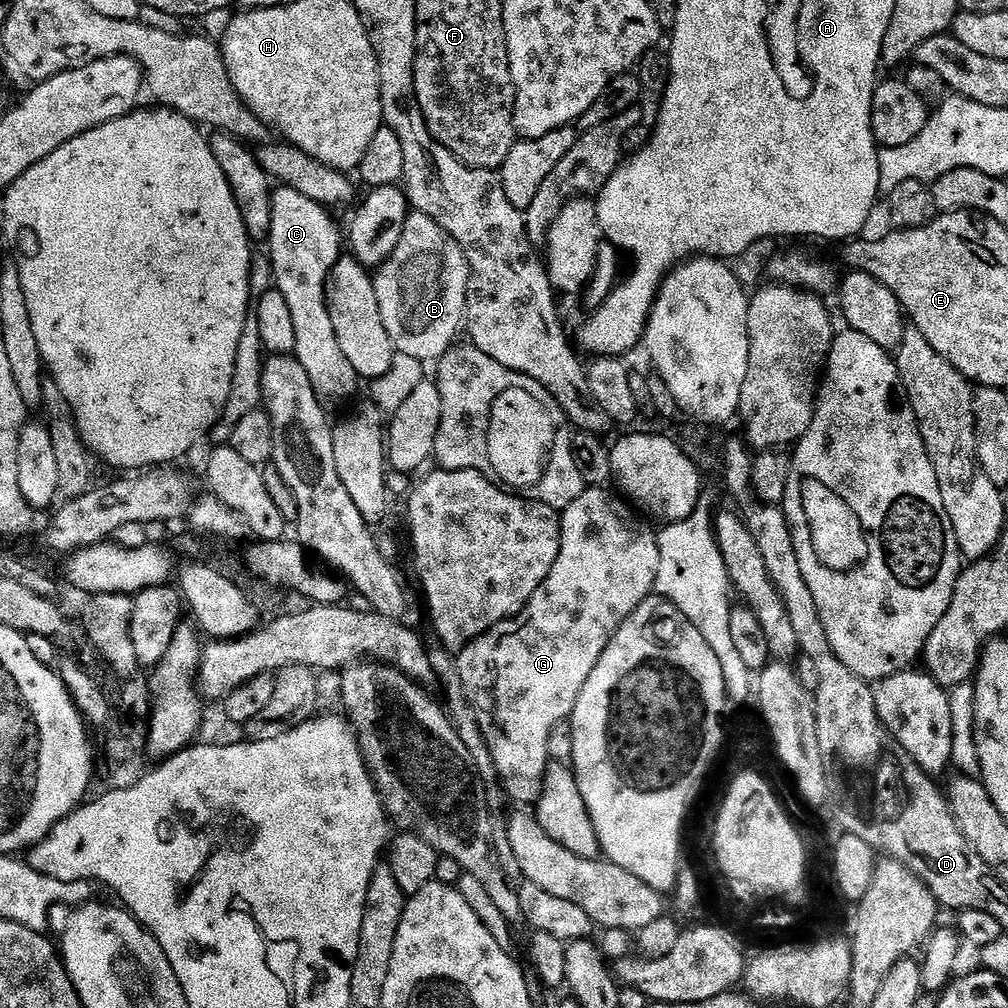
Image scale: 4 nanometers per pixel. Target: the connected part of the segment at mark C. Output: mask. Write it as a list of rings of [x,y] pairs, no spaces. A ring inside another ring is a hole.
[[[277,187],[272,200],[273,222],[266,246],[275,287],[282,298],[286,298],[294,317],[294,355],[302,362],[306,374],[310,374],[310,386],[314,386],[314,394],[325,409],[340,408],[362,385],[362,378],[354,366],[350,366],[346,354],[342,354],[342,346],[338,346],[338,334],[334,334],[334,322],[330,322],[326,298],[328,275],[342,255],[340,228],[332,221],[333,213],[329,209],[314,202],[314,198],[306,198],[306,194],[298,194],[298,190]]]

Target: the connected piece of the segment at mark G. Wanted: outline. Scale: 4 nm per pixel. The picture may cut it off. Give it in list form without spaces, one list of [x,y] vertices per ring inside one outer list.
[[[600,486],[585,487],[582,495],[574,502],[570,502],[568,508],[563,509],[560,518],[560,553],[554,562],[554,570],[550,570],[546,582],[542,582],[542,586],[538,586],[538,590],[534,590],[527,606],[512,619],[503,620],[501,624],[495,624],[489,632],[483,632],[477,640],[470,641],[458,653],[458,671],[461,680],[469,689],[477,688],[484,695],[484,708],[477,707],[475,713],[476,719],[480,722],[480,731],[483,732],[484,739],[488,741],[488,751],[492,754],[495,771],[498,776],[500,772],[501,778],[504,779],[504,784],[508,787],[509,798],[517,800],[520,803],[517,805],[520,806],[535,805],[536,799],[542,794],[544,774],[550,763],[548,759],[550,730],[554,730],[554,726],[565,723],[571,717],[574,706],[578,702],[578,694],[582,694],[582,686],[586,686],[594,666],[598,666],[598,658],[602,658],[606,646],[612,641],[612,635],[620,629],[620,624],[643,600],[647,600],[653,595],[656,587],[658,542],[656,541],[655,529],[652,530],[621,495],[617,493],[611,495],[604,491],[608,490]]]

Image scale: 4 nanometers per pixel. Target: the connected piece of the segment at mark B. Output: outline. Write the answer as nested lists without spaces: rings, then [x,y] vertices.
[[[413,211],[402,230],[402,238],[398,238],[398,246],[394,246],[394,254],[390,254],[388,261],[380,265],[374,279],[378,310],[382,314],[386,334],[390,334],[392,339],[392,347],[399,355],[418,358],[421,362],[436,362],[457,343],[456,335],[459,332],[461,335],[468,311],[470,273],[464,249],[454,242],[454,238],[450,238],[450,234],[446,234],[446,230],[442,230],[442,226],[438,226],[438,222]]]

